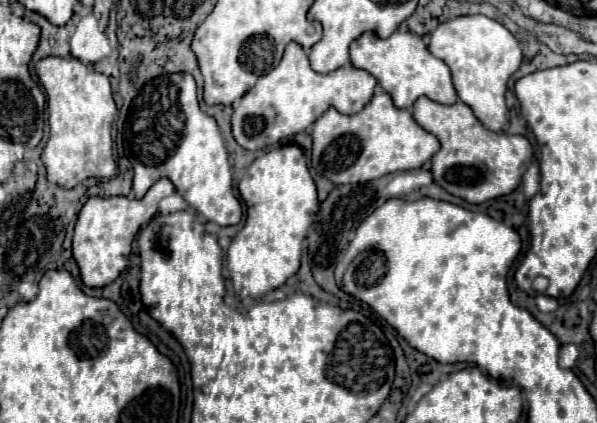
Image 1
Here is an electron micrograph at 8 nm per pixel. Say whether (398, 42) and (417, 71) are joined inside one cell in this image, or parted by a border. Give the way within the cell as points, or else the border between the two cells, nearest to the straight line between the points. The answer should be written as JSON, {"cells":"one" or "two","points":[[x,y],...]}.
{"cells":"one","points":[[411,56]]}

